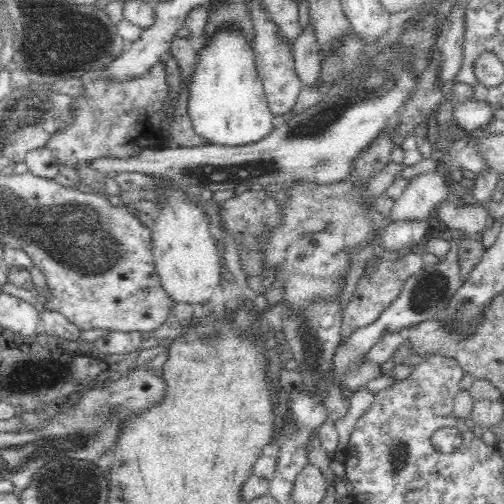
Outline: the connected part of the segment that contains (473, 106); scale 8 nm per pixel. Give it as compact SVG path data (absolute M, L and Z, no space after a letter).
M473 99L456 102L453 106L453 120L464 131L480 130L486 128L494 120L494 107L486 102Z

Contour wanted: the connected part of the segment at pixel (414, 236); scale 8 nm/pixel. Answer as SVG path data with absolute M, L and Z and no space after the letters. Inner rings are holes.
M422 218L422 220L396 220L391 221L386 228L383 228L381 231L381 244L376 247L376 254L379 250L388 250L388 251L399 251L402 248L419 248L420 244L423 244L425 239L430 235L430 221L428 218Z

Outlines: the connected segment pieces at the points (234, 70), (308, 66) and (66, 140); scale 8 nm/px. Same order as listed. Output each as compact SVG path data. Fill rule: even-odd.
M236 27L218 29L209 39L202 41L187 106L195 132L208 145L226 147L253 145L269 136L277 121L270 111L263 81L258 75L253 45Z
M309 23L293 42L295 71L303 86L318 85L322 58L320 52L316 31Z
M164 60L156 62L146 76L128 82L109 82L99 74L90 71L79 77L86 96L73 100L74 106L70 107L70 111L74 111L74 116L70 126L51 135L45 144L54 153L59 165L79 166L102 157L138 156L142 150L153 148L156 140L169 140L174 113L170 117L163 116L169 93Z

